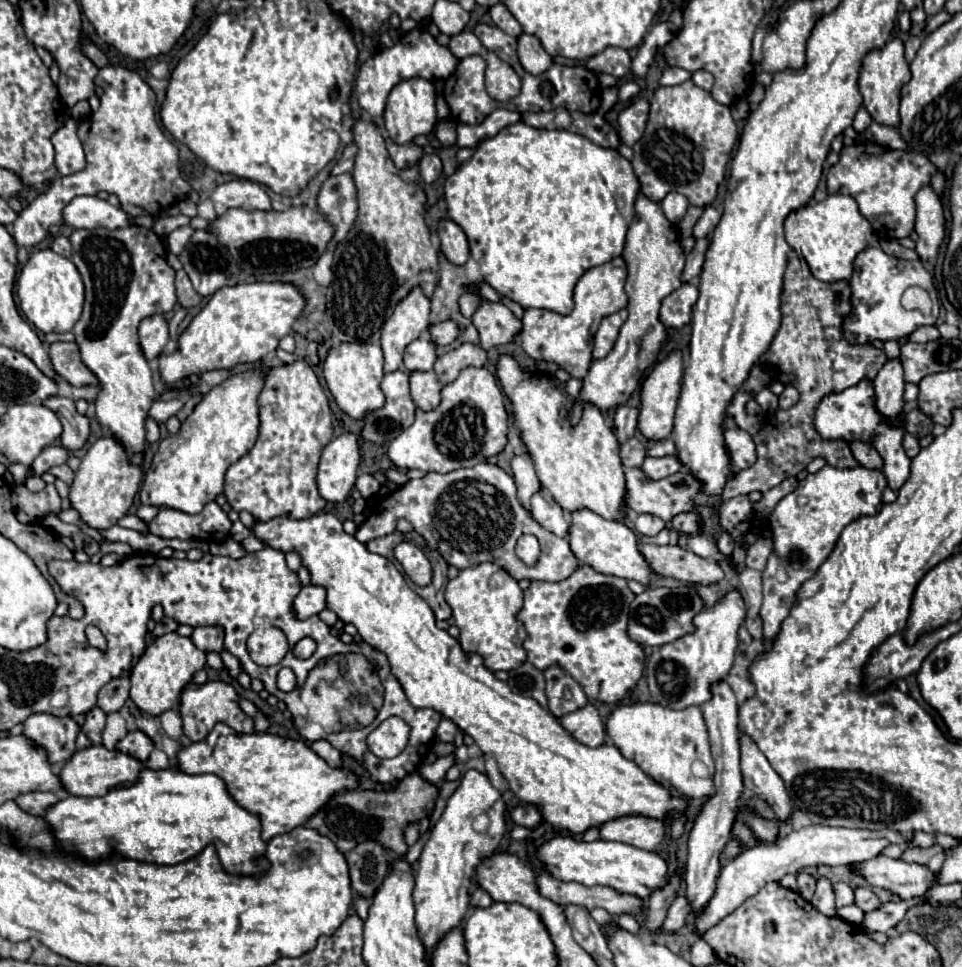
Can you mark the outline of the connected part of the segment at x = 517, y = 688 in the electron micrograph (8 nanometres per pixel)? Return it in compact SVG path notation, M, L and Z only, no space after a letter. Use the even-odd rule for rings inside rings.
M524 662L520 668L508 672L508 686L512 692L534 698L542 708L546 706L546 694L544 694L544 674L534 664Z

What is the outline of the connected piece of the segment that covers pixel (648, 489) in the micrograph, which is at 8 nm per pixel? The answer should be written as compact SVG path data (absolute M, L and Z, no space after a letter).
M626 468L624 472L626 472L626 488L628 488L626 506L638 514L658 516L664 522L672 520L680 512L690 512L696 506L698 494L702 494L702 488L704 488L704 484L688 468L672 476L666 476L664 480L652 480L640 468Z

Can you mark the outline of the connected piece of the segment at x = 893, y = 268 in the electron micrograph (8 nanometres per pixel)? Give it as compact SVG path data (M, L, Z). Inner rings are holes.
M866 248L862 250L856 260L854 260L854 274L850 278L850 288L852 288L852 310L850 310L850 330L856 338L856 344L868 346L874 340L900 340L910 336L916 328L936 324L938 320L938 302L936 302L936 292L932 284L932 276L926 272L920 260L910 262L910 260L900 260L894 256L888 256L882 252L882 248ZM918 286L926 290L934 302L932 314L922 316L920 312L910 312L904 310L900 304L900 298L906 288Z

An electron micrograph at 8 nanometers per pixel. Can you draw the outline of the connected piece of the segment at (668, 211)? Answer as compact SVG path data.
M670 192L662 202L660 202L662 210L664 210L664 216L672 222L672 224L678 224L682 218L684 218L684 212L688 210L688 200L678 194L678 192Z

